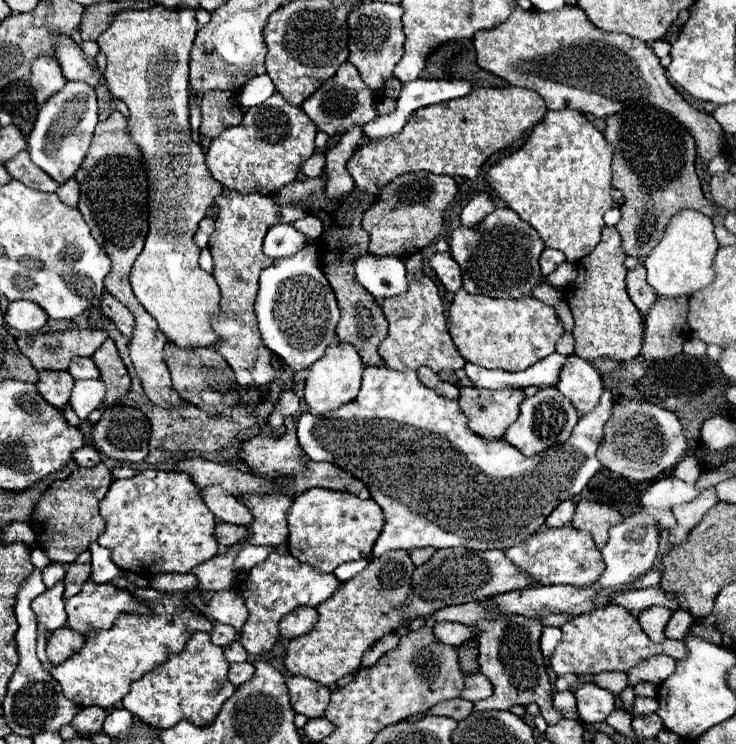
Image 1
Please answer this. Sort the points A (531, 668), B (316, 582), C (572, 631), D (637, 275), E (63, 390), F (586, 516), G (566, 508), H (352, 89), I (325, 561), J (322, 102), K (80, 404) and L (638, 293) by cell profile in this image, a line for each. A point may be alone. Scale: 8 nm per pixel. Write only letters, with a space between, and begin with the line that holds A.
A
B
C
D L
E
F
G
H J
I
K

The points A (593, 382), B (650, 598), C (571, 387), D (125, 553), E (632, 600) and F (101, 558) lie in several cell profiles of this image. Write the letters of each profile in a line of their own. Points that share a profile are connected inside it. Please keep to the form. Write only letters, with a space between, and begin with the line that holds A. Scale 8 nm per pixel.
A C
B E
D
F

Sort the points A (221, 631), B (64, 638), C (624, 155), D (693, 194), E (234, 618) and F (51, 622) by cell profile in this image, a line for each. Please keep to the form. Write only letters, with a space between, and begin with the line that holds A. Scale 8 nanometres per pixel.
A
B
C D
E
F

